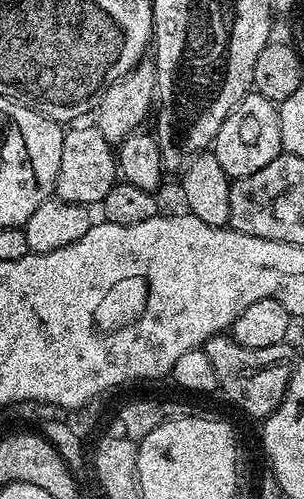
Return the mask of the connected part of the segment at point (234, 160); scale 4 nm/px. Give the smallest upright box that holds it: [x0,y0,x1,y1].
[211,93,282,180]

